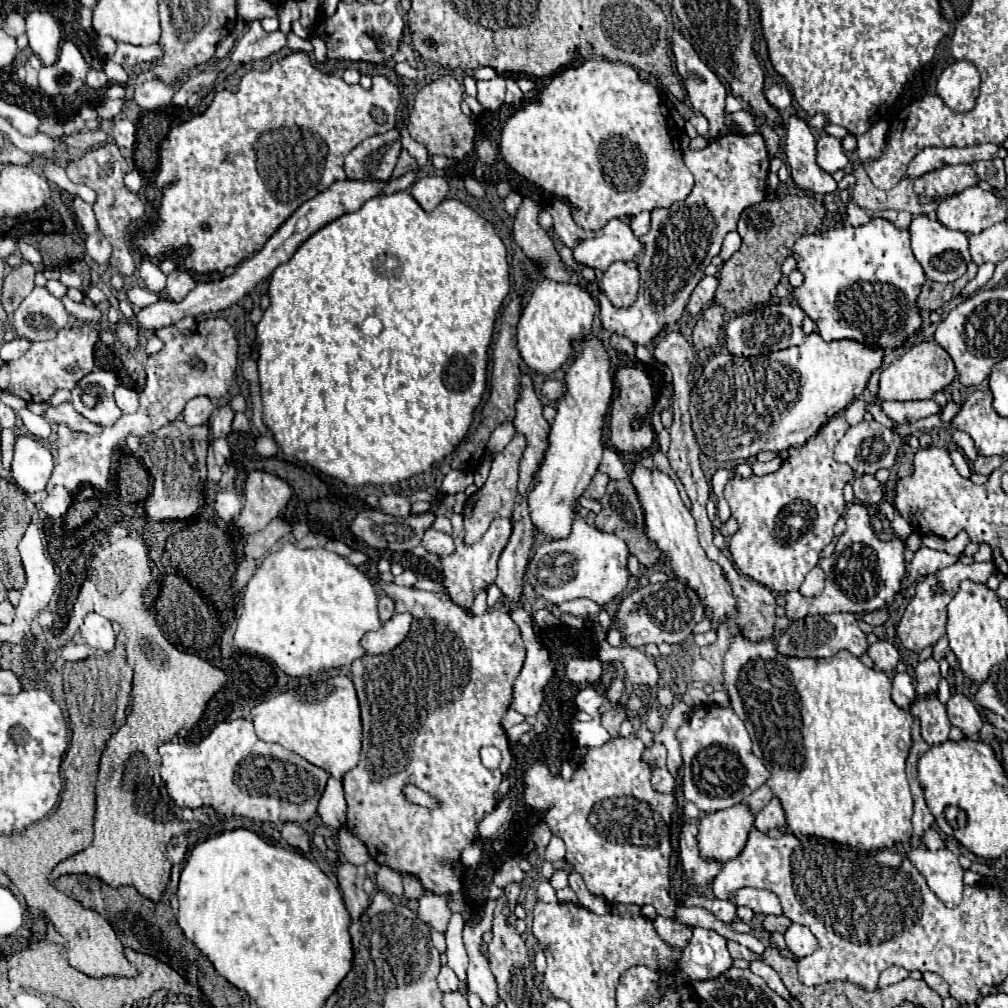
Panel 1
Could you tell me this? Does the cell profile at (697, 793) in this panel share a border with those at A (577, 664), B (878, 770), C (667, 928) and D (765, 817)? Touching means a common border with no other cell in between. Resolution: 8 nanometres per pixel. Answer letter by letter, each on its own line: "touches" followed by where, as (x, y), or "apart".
A: apart
B: touches (752, 743)
C: apart
D: apart

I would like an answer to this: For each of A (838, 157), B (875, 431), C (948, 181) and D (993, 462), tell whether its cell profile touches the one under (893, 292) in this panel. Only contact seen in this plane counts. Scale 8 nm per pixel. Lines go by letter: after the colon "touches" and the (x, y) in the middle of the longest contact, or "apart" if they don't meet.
A: apart
B: apart
C: apart
D: apart

